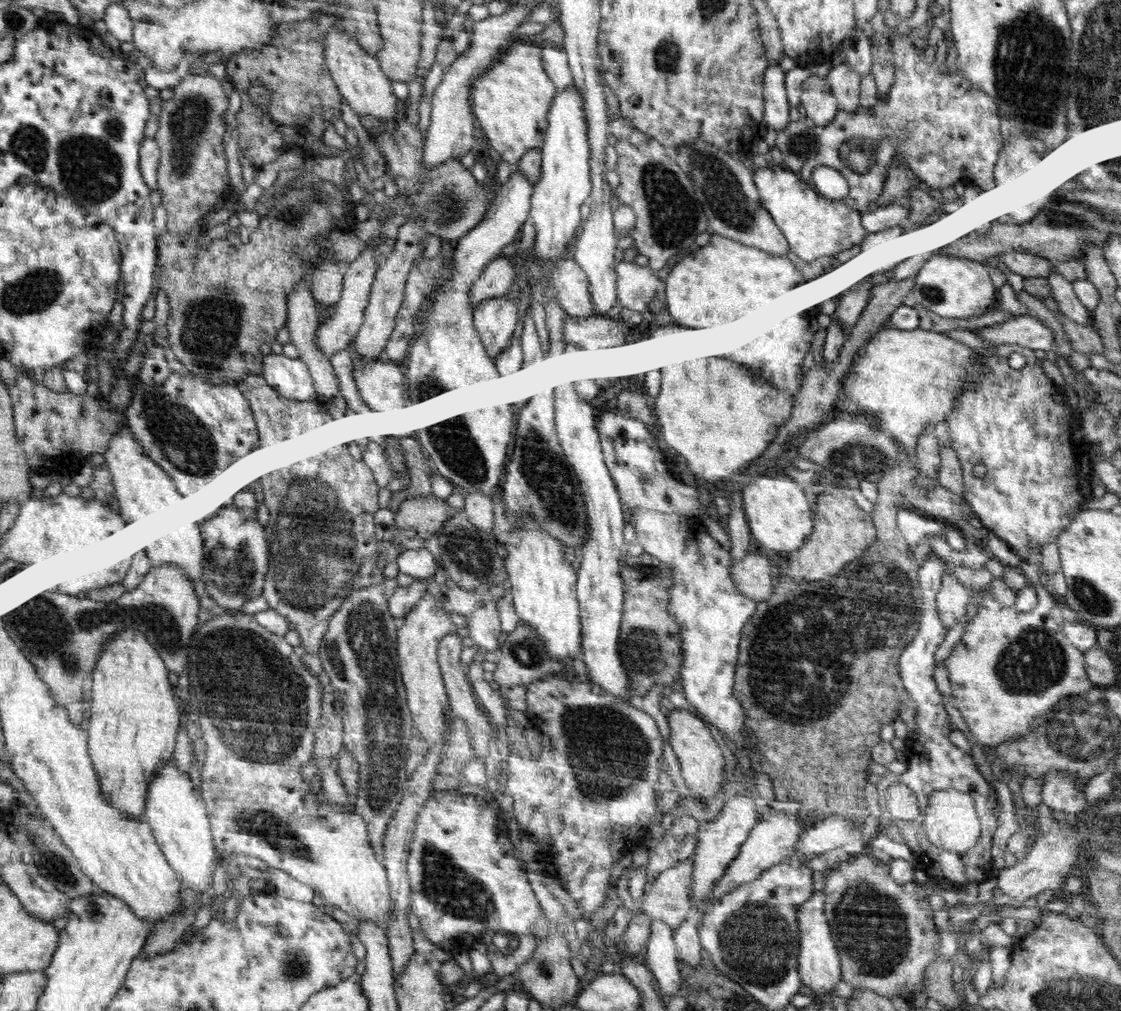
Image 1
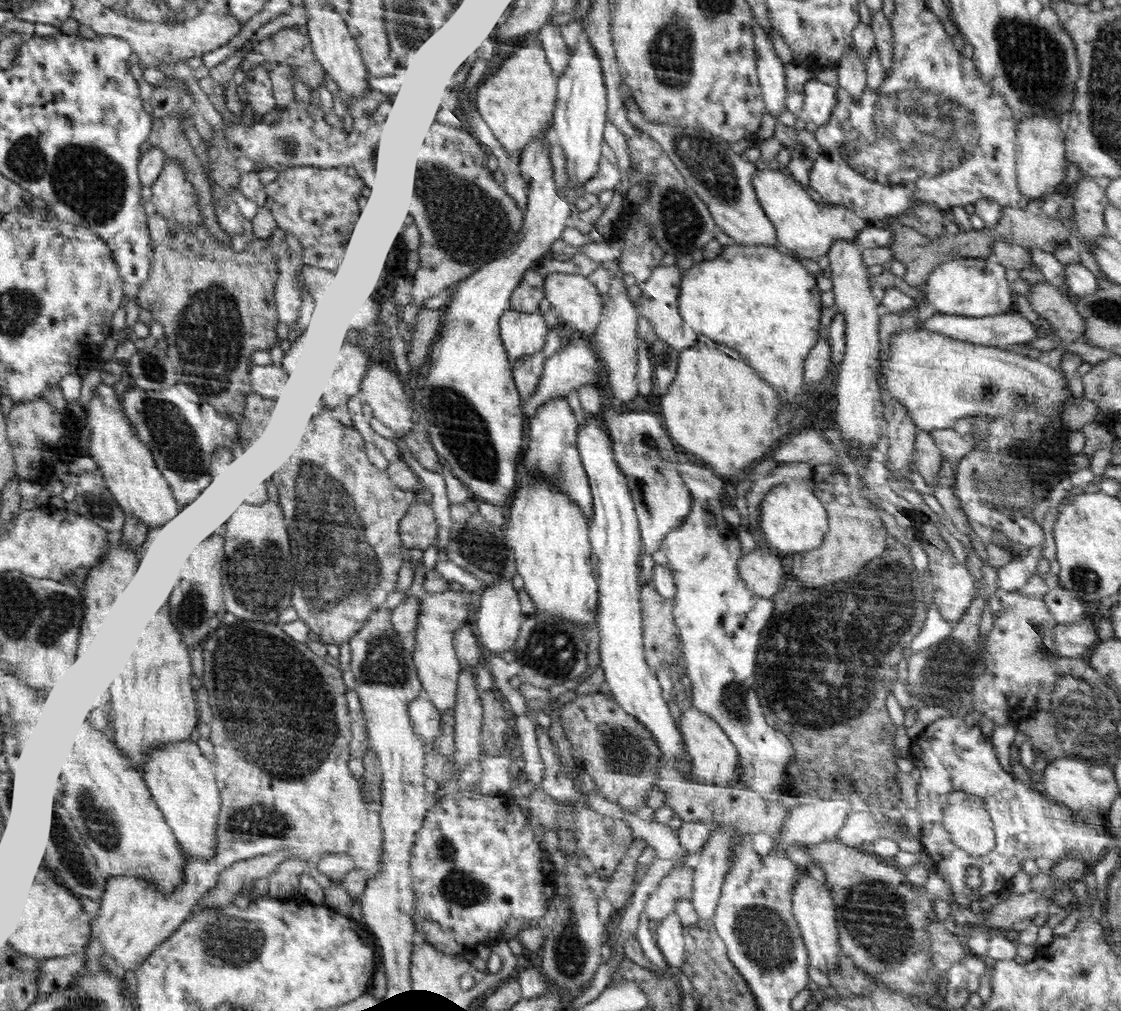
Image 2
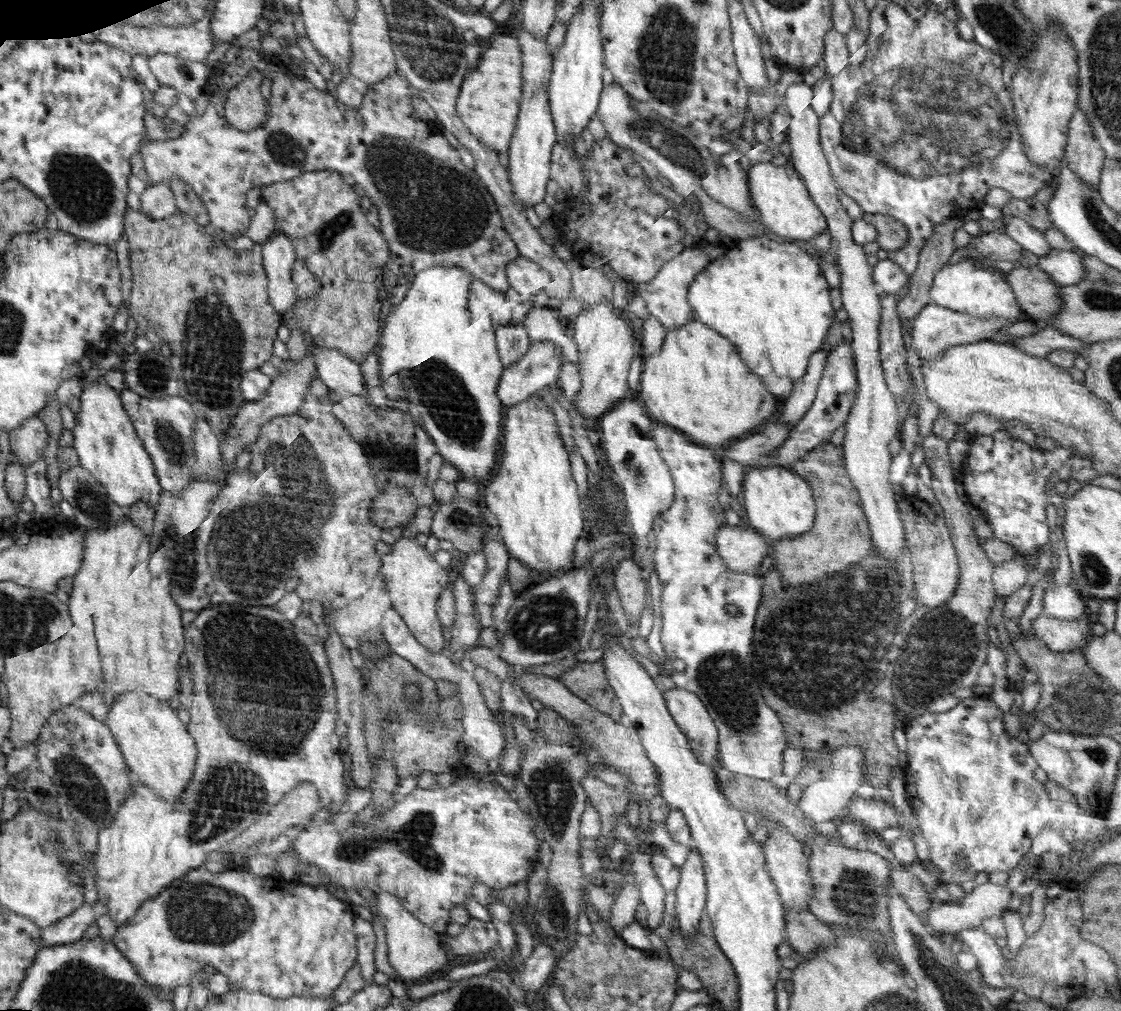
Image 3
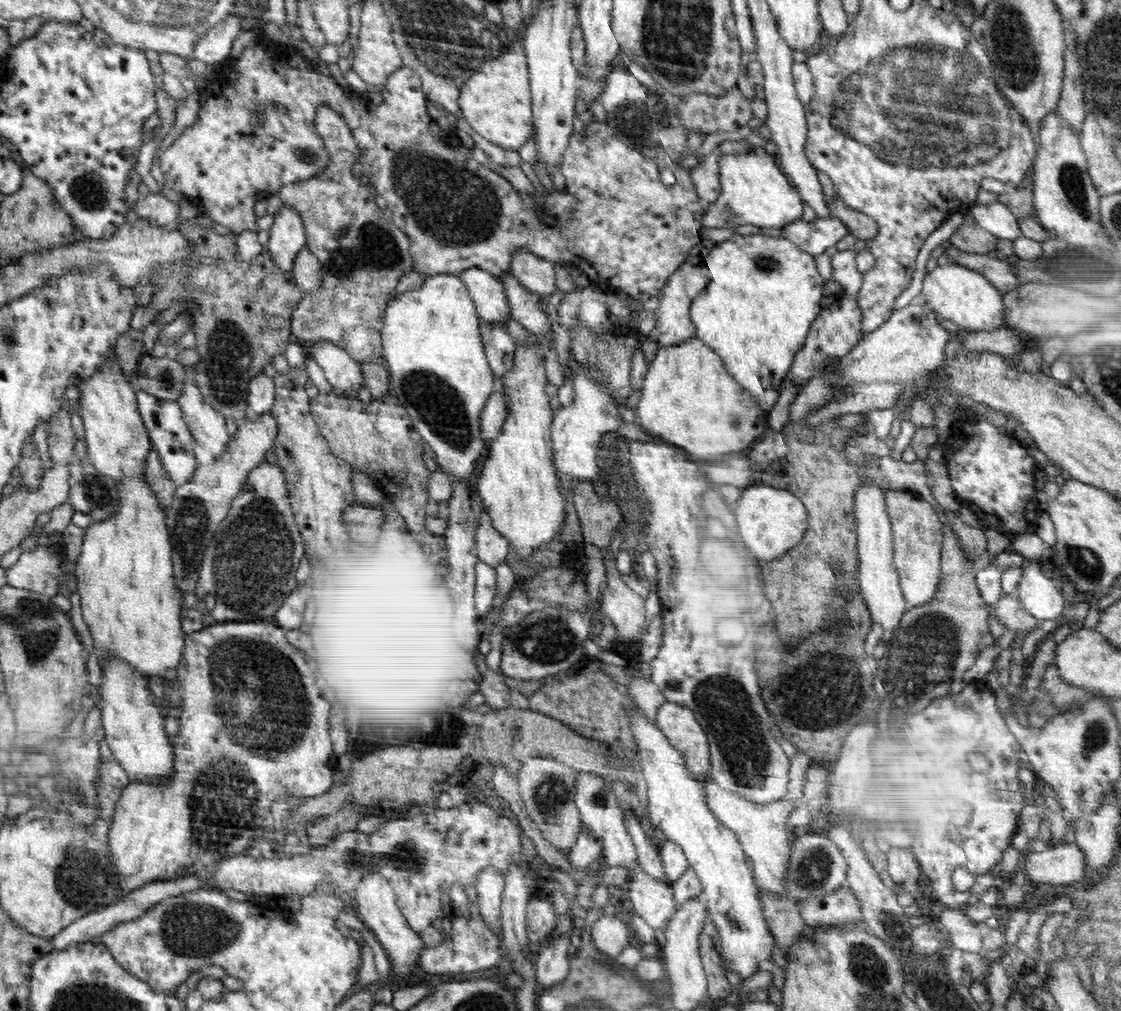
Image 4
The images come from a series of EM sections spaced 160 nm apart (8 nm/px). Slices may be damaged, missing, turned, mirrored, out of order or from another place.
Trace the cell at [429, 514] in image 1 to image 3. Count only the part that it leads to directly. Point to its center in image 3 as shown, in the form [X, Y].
[397, 508]

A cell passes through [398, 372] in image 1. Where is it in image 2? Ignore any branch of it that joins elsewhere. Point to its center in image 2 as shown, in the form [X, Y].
[384, 394]

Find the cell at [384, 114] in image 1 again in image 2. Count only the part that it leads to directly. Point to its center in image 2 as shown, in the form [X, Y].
[336, 50]

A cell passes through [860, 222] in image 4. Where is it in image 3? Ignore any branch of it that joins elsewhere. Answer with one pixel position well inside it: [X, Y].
[893, 236]

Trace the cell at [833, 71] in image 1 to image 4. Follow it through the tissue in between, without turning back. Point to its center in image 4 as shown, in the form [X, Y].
[831, 9]

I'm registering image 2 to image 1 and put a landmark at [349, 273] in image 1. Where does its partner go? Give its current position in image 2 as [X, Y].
[376, 300]

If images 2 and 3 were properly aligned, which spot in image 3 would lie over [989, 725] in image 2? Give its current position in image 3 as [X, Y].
[982, 707]

